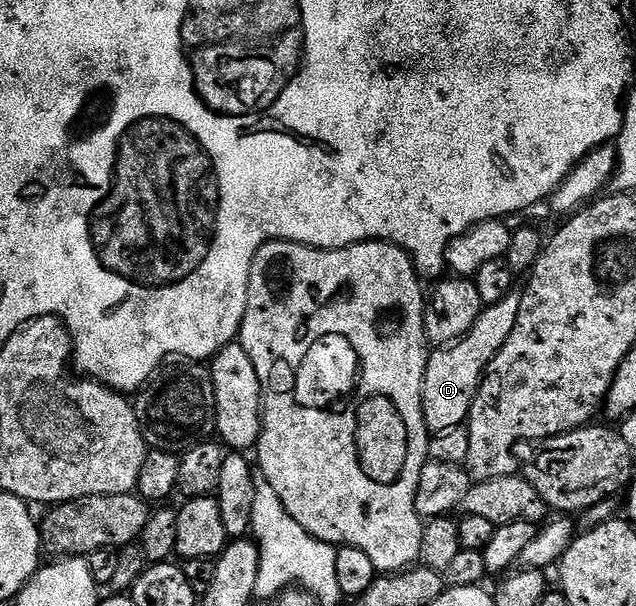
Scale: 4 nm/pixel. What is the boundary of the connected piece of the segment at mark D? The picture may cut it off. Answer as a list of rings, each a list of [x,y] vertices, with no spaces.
[[[517,290],[507,294],[503,302],[484,305],[479,318],[475,318],[475,326],[471,326],[466,336],[451,345],[430,351],[421,383],[421,409],[430,433],[451,430],[468,421],[481,376],[495,354],[503,350],[507,338],[511,338],[511,330],[515,330],[515,318],[519,318],[520,305],[521,292]]]

